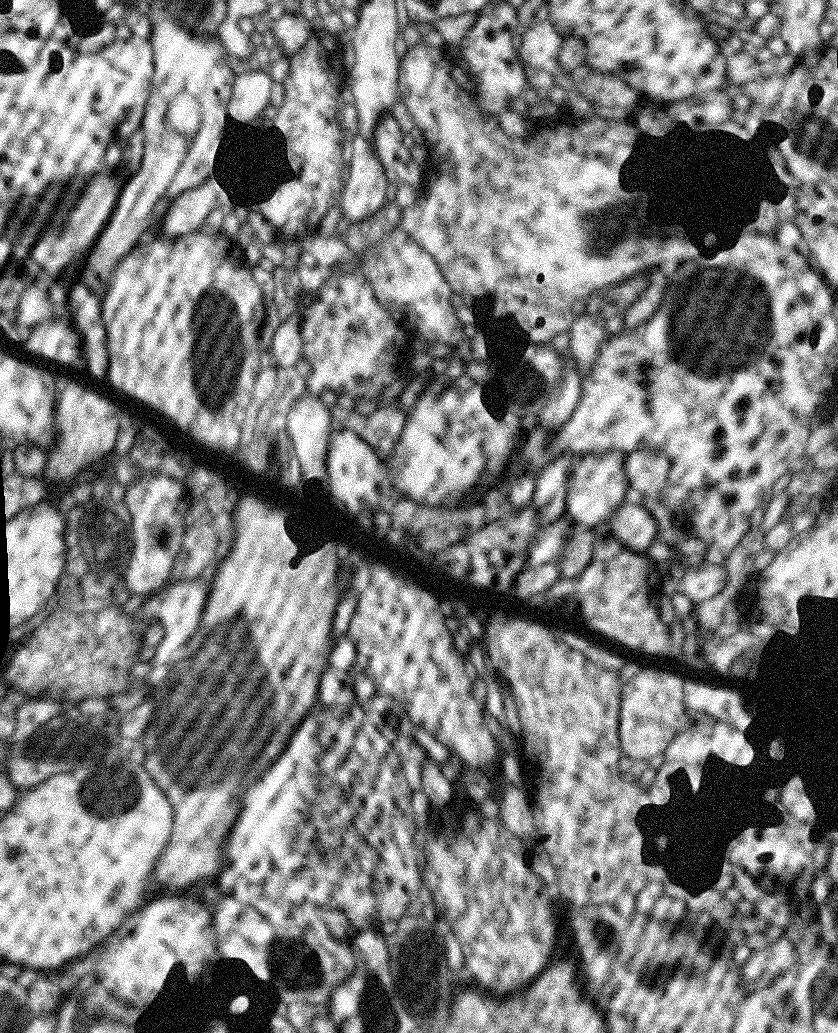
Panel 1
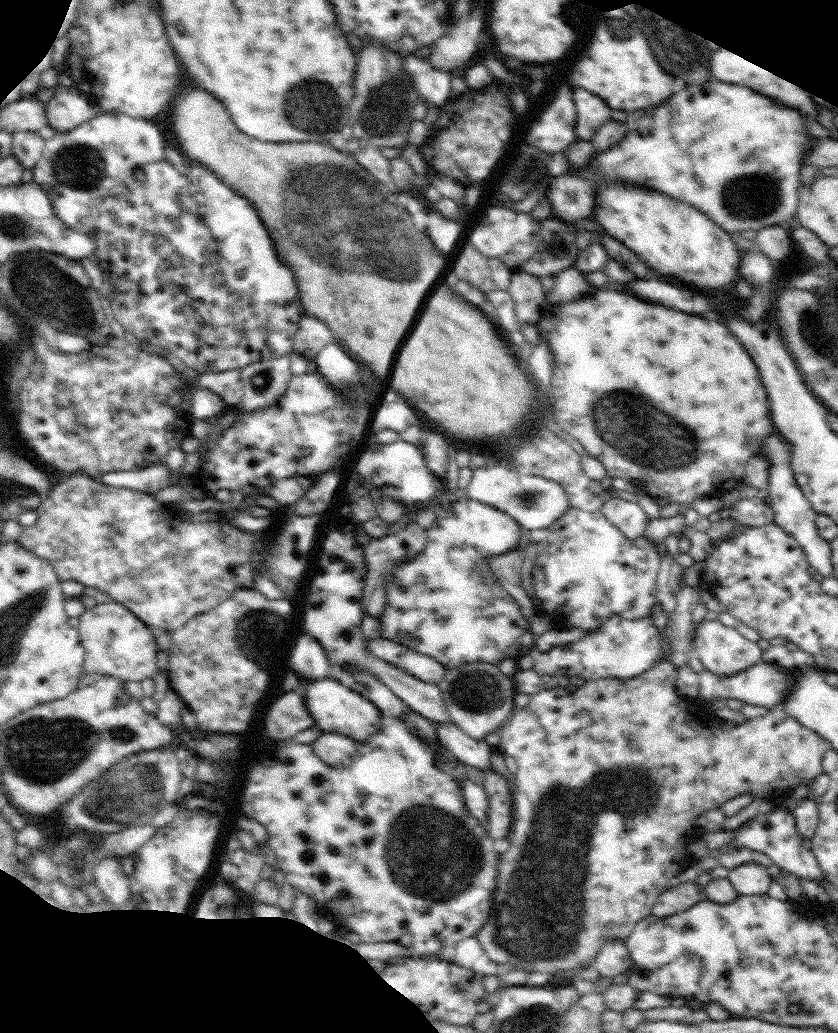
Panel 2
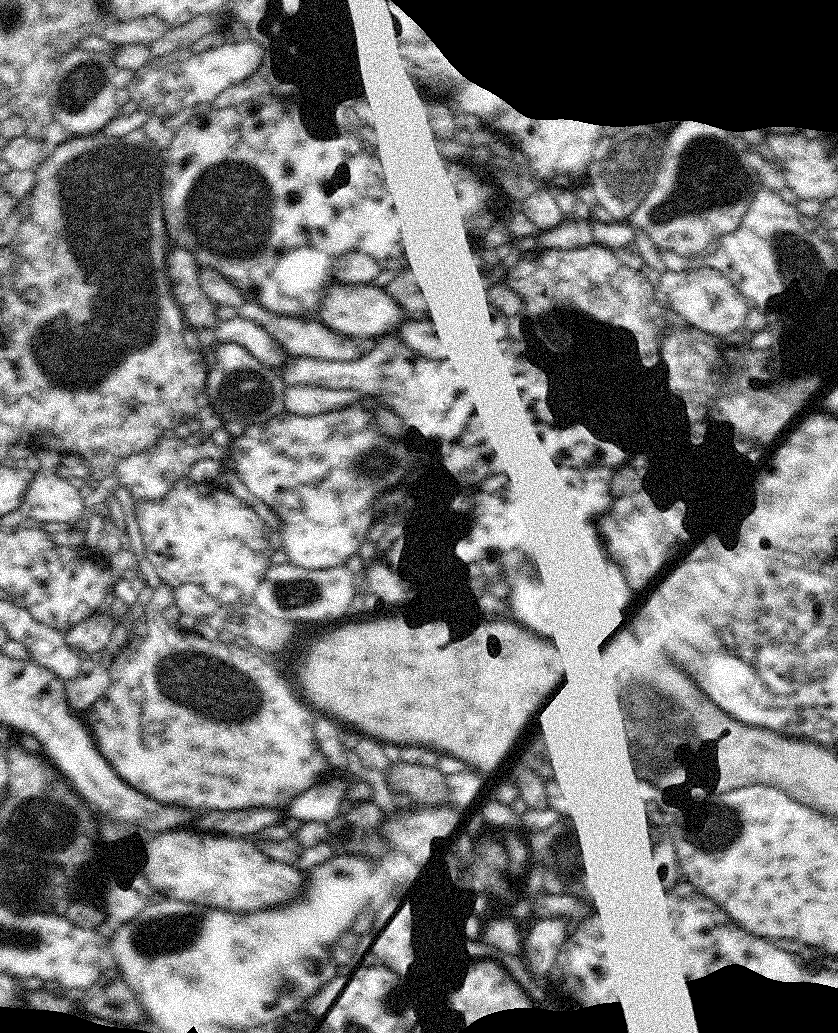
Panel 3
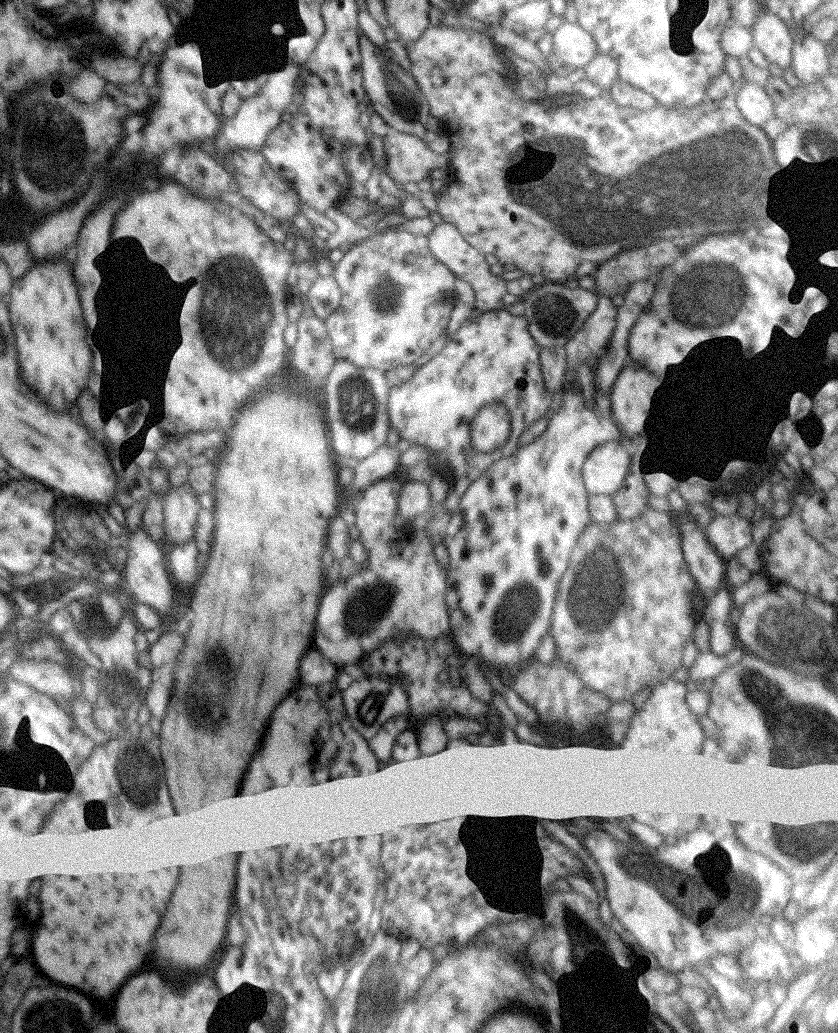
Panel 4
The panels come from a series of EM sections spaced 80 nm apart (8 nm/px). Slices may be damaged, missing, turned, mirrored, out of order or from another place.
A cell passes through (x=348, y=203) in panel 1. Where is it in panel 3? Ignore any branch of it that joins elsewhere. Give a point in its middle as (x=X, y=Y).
(x=53, y=498)

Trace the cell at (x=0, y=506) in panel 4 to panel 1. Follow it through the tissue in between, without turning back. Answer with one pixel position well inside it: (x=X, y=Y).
(x=20, y=565)

